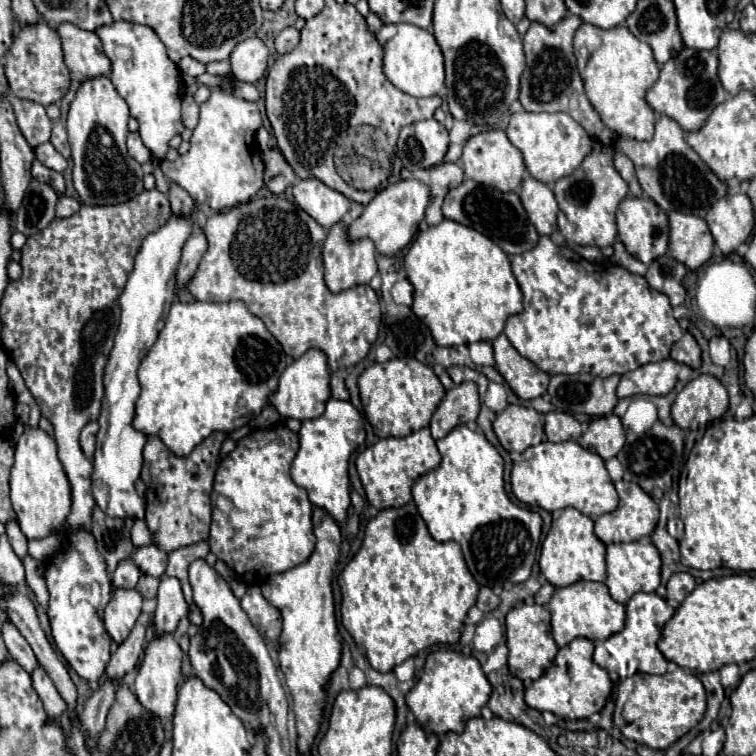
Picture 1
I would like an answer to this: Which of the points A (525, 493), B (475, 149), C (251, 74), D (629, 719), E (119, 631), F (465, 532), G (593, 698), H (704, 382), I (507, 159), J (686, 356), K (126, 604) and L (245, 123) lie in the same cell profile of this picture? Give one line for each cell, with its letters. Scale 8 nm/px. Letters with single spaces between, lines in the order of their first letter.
A
B I
C
D
E K
F
G
H
J
L

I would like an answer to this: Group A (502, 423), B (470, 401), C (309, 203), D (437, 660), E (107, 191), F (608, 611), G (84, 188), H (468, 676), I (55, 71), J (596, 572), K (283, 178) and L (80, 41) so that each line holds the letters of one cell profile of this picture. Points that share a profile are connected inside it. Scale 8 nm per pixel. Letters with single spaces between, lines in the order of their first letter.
A
B
C
D H
E G
F
I
J
K
L

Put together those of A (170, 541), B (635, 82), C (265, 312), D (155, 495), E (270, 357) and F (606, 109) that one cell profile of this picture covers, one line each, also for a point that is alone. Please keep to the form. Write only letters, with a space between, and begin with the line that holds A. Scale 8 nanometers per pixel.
A D
B F
C
E

